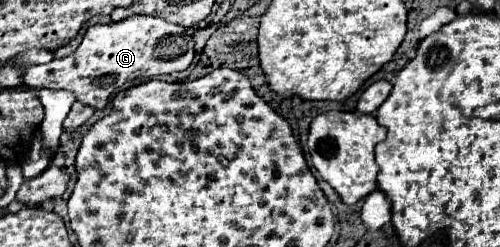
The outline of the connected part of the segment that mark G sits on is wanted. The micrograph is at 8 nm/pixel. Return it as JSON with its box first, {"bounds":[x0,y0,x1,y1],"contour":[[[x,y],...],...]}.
{"bounds":[24,16,194,110],"contour":[[[128,16],[120,22],[94,24],[86,30],[82,44],[66,58],[32,66],[24,74],[28,88],[70,90],[76,98],[96,110],[106,108],[110,98],[124,86],[138,86],[162,74],[182,72],[192,64],[194,40],[186,28],[158,16]]]}

